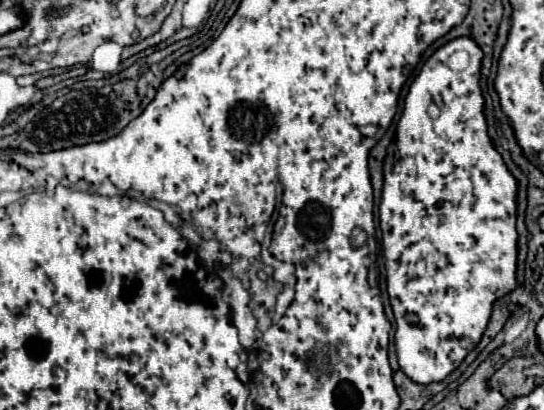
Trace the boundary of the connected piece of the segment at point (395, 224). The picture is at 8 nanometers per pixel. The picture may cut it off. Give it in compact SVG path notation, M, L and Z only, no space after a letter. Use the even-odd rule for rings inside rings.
M463 36L441 46L425 62L409 88L405 110L397 124L397 138L389 146L383 166L385 184L379 204L379 224L383 232L387 290L397 320L395 350L401 370L419 384L441 382L451 374L481 340L493 302L515 288L517 180L487 136L483 94L479 88L481 58L481 48ZM457 50L469 54L469 66L461 72L453 72L447 66L447 58ZM431 102L437 102L441 108L441 116L435 120L427 114Z

